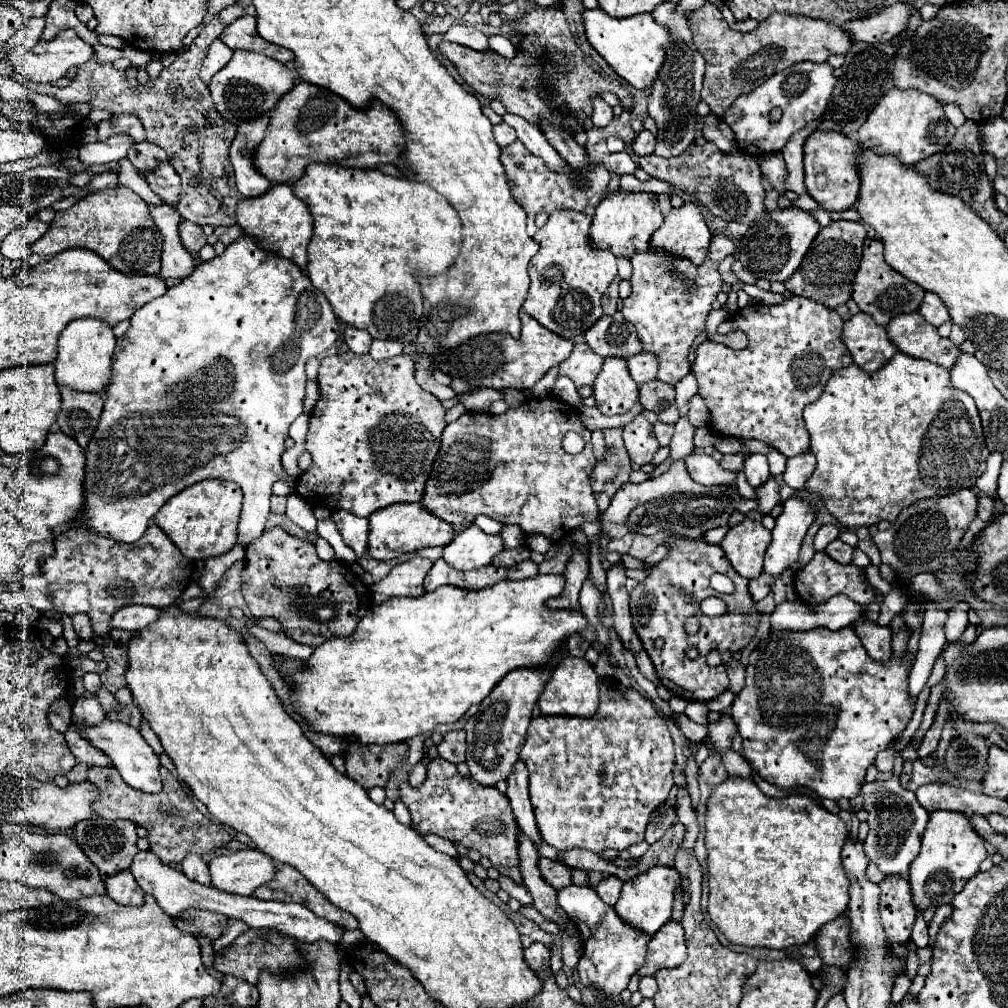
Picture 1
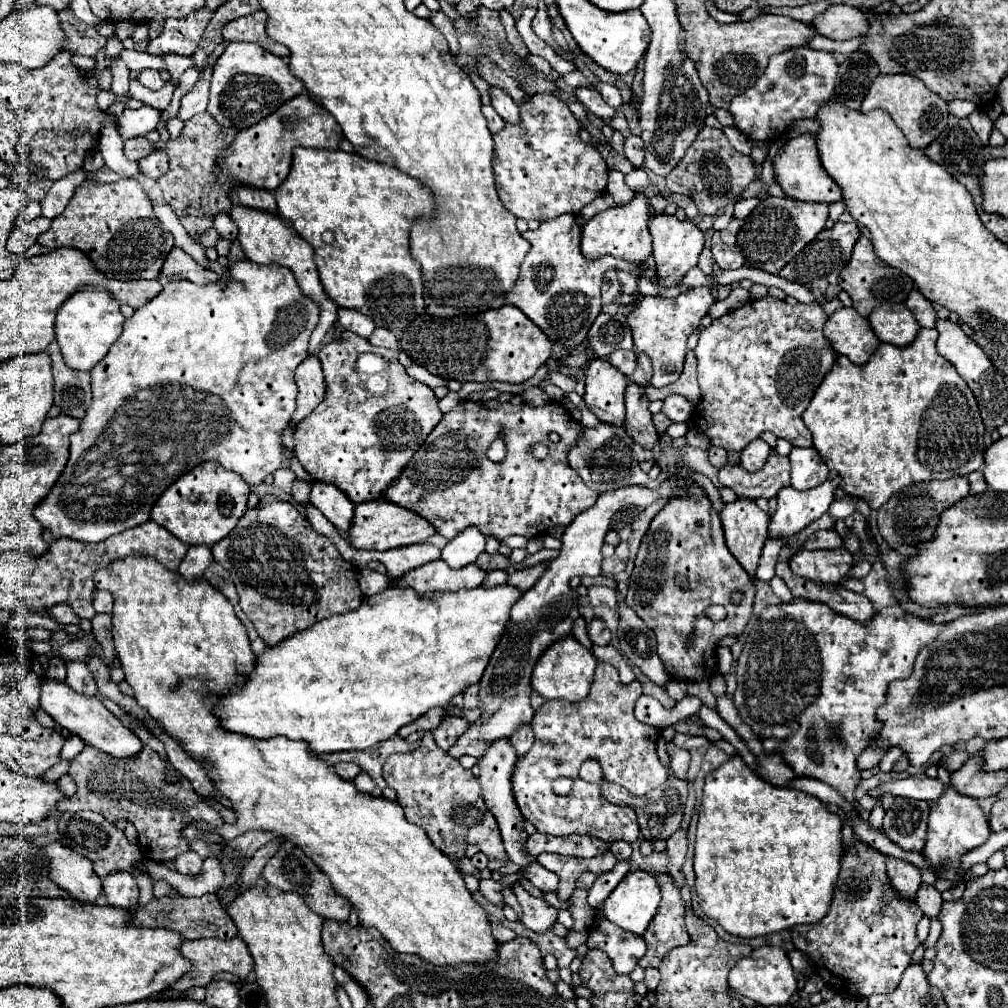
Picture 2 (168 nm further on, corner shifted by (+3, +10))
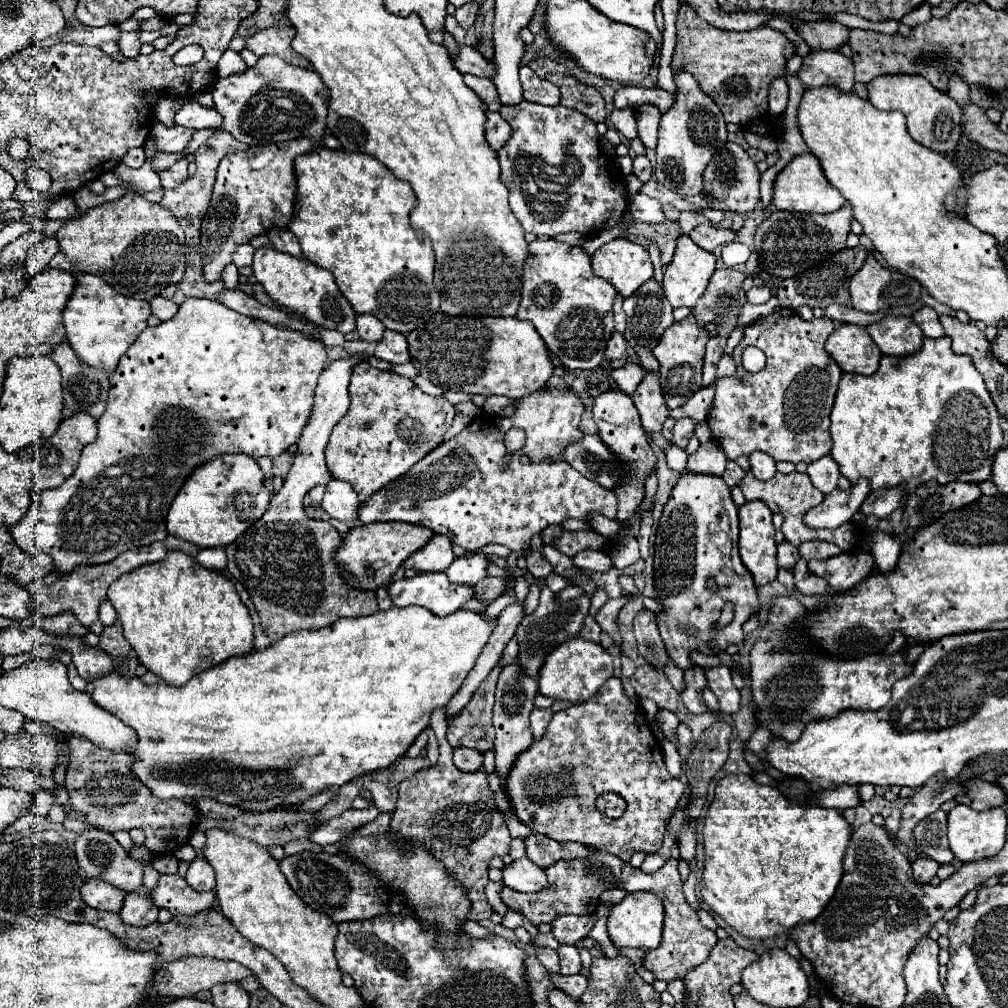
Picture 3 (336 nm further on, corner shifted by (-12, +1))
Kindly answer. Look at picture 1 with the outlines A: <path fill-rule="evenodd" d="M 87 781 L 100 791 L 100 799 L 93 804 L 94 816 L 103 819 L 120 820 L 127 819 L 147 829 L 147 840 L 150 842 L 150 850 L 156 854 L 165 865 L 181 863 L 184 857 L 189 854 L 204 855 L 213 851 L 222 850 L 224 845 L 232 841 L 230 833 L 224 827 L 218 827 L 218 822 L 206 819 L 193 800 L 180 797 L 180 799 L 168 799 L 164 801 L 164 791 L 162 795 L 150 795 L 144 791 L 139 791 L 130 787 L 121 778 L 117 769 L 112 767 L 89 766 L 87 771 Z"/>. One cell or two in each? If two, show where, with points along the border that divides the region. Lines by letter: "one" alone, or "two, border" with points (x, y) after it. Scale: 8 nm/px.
A: one

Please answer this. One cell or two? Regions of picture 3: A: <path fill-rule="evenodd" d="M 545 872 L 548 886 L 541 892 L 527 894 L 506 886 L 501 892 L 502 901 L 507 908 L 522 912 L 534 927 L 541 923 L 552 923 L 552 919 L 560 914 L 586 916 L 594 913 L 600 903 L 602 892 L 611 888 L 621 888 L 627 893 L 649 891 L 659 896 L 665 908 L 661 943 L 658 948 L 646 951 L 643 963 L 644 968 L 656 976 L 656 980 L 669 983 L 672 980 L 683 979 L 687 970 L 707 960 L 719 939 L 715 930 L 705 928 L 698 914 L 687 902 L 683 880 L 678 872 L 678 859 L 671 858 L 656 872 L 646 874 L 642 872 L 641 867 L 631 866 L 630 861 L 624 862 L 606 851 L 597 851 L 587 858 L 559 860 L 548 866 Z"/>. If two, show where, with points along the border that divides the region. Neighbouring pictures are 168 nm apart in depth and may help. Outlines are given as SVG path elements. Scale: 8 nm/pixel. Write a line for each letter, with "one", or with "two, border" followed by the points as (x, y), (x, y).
A: one

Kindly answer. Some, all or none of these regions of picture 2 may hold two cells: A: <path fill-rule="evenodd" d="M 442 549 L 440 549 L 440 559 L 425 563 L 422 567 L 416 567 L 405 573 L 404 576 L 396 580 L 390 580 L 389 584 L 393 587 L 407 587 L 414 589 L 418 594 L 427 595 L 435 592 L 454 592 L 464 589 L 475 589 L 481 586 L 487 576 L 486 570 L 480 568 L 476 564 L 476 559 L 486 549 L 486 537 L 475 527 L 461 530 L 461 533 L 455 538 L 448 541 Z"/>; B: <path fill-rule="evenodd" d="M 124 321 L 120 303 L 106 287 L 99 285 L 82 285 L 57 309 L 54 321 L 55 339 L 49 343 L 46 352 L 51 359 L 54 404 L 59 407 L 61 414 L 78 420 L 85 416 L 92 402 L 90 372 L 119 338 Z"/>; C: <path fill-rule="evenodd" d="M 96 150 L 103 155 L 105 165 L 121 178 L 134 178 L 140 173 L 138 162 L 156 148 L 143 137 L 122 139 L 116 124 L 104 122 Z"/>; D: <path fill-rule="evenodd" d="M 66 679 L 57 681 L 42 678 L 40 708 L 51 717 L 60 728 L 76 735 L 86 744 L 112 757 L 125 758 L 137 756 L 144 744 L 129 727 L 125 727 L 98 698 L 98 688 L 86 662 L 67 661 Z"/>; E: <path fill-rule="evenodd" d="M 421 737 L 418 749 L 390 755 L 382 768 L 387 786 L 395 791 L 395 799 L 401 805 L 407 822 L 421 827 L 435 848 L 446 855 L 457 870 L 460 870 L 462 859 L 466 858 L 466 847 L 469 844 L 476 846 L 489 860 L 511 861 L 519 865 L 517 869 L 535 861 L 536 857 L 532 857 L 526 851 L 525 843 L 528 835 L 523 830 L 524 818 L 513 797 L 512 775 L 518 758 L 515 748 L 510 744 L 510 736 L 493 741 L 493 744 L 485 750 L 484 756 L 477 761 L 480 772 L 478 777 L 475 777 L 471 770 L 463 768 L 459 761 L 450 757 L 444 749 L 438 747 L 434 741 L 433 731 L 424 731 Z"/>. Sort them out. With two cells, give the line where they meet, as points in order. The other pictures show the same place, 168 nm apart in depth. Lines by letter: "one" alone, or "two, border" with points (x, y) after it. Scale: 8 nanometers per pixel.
A: two, border (440, 557), (451, 568), (461, 568), (469, 563), (475, 563)
B: two, border (55, 339), (63, 360), (71, 368), (89, 372)
C: two, border (124, 140), (123, 153), (129, 159), (137, 162)
D: two, border (62, 681), (78, 692), (88, 696), (97, 696)
E: two, border (478, 777), (482, 799), (487, 810), (496, 820), (504, 851), (510, 860)

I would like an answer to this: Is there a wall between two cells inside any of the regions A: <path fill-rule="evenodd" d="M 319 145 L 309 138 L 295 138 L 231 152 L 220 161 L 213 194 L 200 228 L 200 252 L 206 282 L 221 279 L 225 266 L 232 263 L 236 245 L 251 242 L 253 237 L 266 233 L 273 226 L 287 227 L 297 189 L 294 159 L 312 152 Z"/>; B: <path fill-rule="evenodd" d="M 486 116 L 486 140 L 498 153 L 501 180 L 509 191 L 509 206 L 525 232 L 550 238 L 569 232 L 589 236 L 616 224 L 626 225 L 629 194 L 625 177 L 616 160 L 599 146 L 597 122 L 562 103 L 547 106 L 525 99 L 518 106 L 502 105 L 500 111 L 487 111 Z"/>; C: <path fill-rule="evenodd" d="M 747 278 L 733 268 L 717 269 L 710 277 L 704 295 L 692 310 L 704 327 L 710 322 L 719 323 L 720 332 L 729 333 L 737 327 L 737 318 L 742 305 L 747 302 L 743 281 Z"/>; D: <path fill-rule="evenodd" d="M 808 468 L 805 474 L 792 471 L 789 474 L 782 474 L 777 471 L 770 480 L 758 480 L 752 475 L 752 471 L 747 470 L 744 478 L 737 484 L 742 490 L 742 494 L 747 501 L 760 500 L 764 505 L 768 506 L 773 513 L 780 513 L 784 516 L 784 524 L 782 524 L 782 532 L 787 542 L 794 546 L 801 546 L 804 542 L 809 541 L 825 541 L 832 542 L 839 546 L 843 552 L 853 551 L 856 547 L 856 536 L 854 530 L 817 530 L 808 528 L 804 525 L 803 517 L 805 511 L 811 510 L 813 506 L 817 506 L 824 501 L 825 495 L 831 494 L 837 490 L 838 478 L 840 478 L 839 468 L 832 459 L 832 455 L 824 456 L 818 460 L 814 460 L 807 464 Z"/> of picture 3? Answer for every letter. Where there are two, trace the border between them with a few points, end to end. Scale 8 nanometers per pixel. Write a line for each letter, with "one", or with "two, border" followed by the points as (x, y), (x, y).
A: one
B: two, border (499, 111), (501, 117), (511, 127), (511, 135), (497, 151)
C: one
D: two, border (807, 472), (811, 482), (824, 495)

